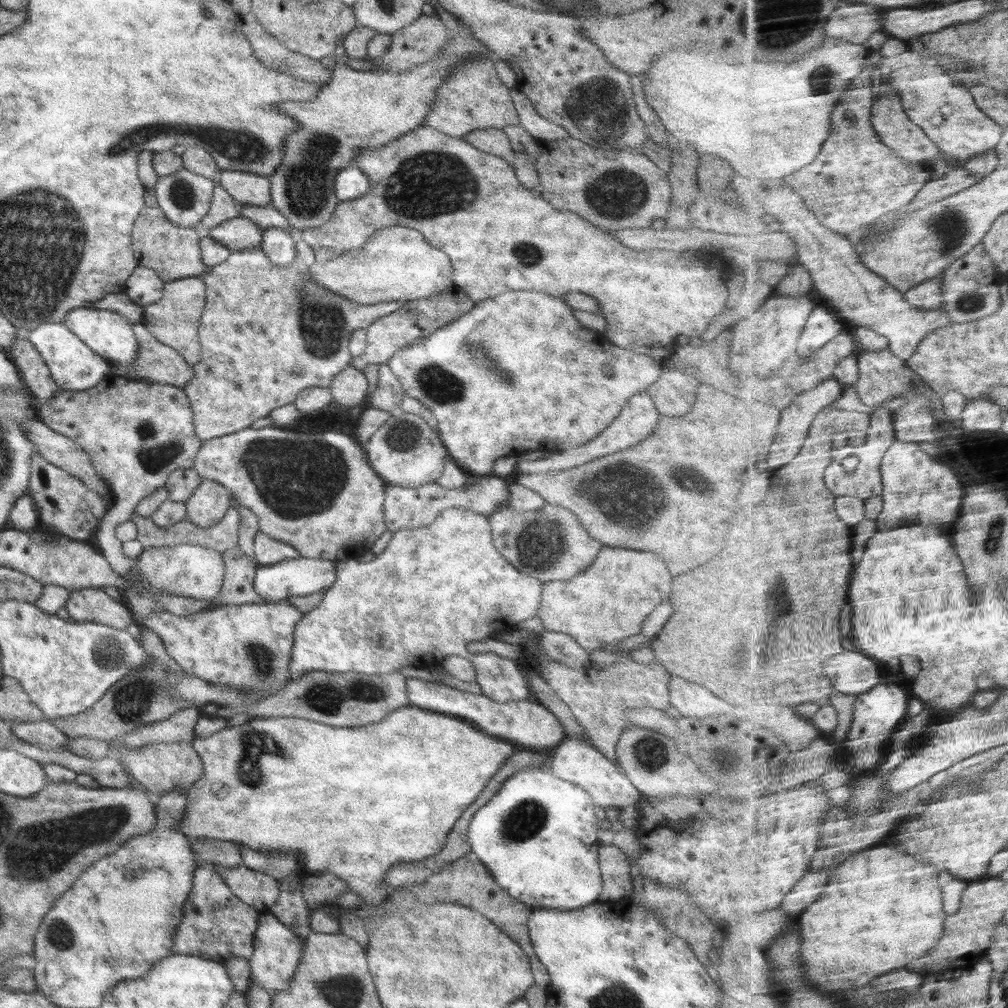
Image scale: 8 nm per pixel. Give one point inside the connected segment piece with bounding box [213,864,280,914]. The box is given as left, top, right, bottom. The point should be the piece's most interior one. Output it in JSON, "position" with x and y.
{"position":[259,890]}

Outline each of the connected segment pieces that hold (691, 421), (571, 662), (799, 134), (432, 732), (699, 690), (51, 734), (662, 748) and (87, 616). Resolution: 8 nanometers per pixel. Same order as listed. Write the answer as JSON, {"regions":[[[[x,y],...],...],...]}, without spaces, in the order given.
{"regions":[[[[833,377],[800,394],[790,408],[782,410],[764,402],[744,402],[700,382],[692,410],[684,416],[660,414],[654,432],[636,446],[570,469],[516,472],[516,482],[540,493],[546,503],[572,511],[599,543],[656,552],[672,574],[688,572],[688,568],[704,564],[708,552],[720,544],[726,528],[722,522],[732,520],[732,512],[736,512],[740,476],[748,476],[748,468],[756,468],[756,476],[760,476],[760,468],[782,468],[794,460],[817,415],[840,400],[846,387]]],[[[546,630],[539,638],[544,653],[555,662],[571,668],[591,665],[590,652],[584,651],[569,634]]],[[[829,37],[823,47],[784,66],[784,62],[738,62],[708,53],[672,49],[652,62],[650,72],[639,76],[648,106],[678,142],[690,142],[700,155],[714,154],[728,160],[740,176],[786,178],[812,164],[822,152],[824,142],[832,134],[832,112],[851,90],[852,80],[866,71],[864,63],[871,52],[861,44]]],[[[414,705],[392,710],[381,722],[365,724],[361,727],[333,727],[307,719],[277,717],[251,720],[243,725],[219,730],[210,736],[196,736],[191,740],[202,759],[202,776],[191,784],[187,805],[181,823],[175,828],[190,838],[212,838],[243,844],[256,851],[278,851],[278,853],[302,853],[305,874],[321,875],[331,873],[345,880],[349,890],[368,899],[375,899],[379,904],[386,902],[391,888],[385,884],[383,876],[394,864],[412,862],[435,856],[446,844],[448,833],[463,815],[463,812],[478,798],[490,779],[500,770],[503,762],[514,754],[516,746],[507,741],[492,737],[487,733],[462,722],[456,717],[444,715]]],[[[671,675],[669,680],[669,704],[671,708],[676,708],[682,718],[708,718],[710,716],[722,716],[737,712],[735,707],[701,684],[692,684],[683,676]]],[[[46,719],[26,723],[6,721],[6,724],[10,724],[10,730],[19,739],[25,740],[30,744],[35,744],[38,748],[45,748],[46,750],[64,749],[66,748],[68,739],[70,739]]],[[[625,727],[615,751],[620,770],[645,797],[656,796],[658,799],[664,799],[674,794],[693,797],[696,794],[714,794],[720,787],[718,778],[708,778],[689,756],[683,755],[677,749],[674,739],[649,728]]],[[[82,588],[70,592],[65,608],[78,622],[92,621],[118,629],[126,629],[134,622],[126,604],[116,602],[101,589]]]]}

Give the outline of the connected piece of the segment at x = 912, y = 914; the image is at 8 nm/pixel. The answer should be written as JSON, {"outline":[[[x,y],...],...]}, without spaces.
{"outline":[[[882,846],[882,848],[866,848],[858,853],[850,855],[846,859],[846,864],[831,878],[826,890],[819,896],[819,899],[810,908],[801,914],[800,925],[803,933],[803,946],[800,956],[802,966],[807,972],[809,983],[826,986],[830,982],[852,982],[860,976],[872,976],[878,979],[879,976],[887,975],[889,972],[898,971],[899,968],[907,967],[912,961],[921,959],[930,951],[939,946],[939,942],[944,938],[947,931],[947,920],[949,914],[946,911],[946,896],[943,888],[946,884],[940,882],[940,874],[934,866],[920,862],[918,858],[906,854],[903,848],[897,846]]]}

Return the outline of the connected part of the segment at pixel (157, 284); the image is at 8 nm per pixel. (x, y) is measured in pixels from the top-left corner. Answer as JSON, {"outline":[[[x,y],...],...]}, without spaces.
{"outline":[[[138,265],[128,277],[124,293],[134,304],[146,307],[161,299],[164,283],[155,270]]]}

